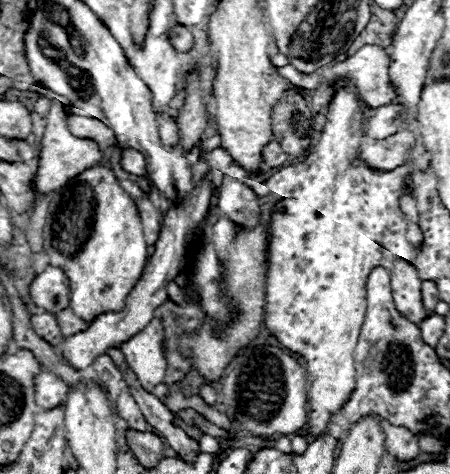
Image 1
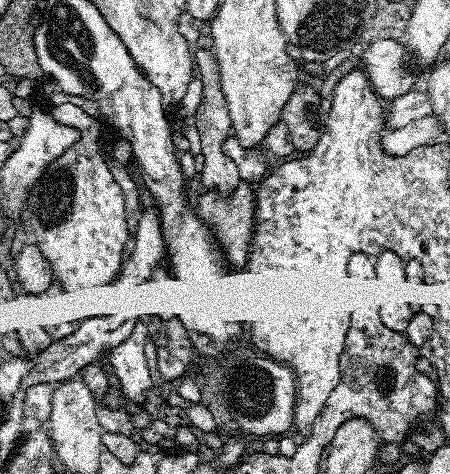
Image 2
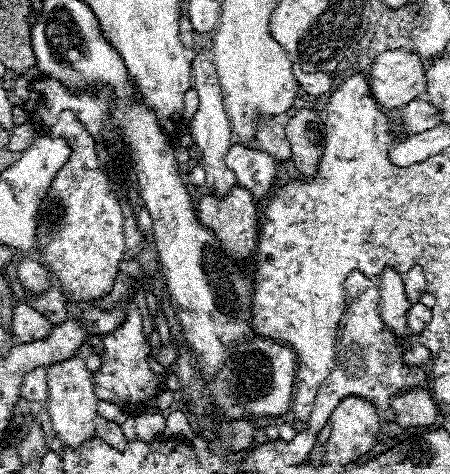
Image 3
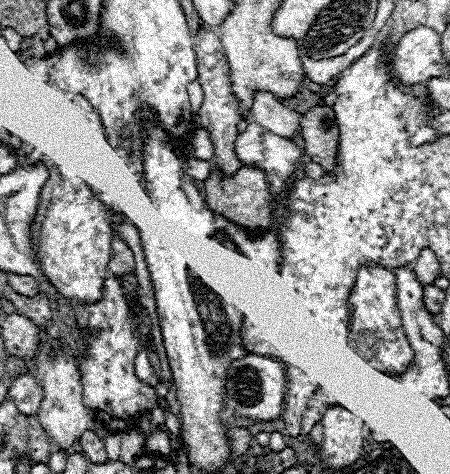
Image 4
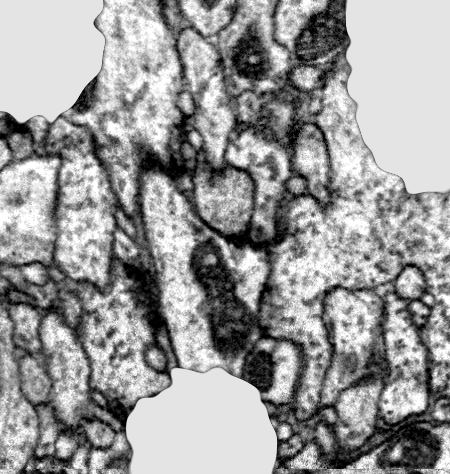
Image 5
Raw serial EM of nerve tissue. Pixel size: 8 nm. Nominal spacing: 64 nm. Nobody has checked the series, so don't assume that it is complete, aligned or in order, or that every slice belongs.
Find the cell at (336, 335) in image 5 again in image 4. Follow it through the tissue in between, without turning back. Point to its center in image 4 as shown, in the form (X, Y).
(373, 309)

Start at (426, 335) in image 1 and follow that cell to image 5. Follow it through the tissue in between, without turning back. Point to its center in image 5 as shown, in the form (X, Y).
(419, 311)

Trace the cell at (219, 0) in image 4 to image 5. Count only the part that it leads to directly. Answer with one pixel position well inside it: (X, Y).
(210, 0)

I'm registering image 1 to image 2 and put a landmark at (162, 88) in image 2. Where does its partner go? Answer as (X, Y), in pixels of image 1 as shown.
(150, 90)

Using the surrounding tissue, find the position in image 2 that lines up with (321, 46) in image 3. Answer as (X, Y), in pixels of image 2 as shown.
(320, 31)

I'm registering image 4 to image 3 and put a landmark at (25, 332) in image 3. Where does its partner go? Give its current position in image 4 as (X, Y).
(17, 341)

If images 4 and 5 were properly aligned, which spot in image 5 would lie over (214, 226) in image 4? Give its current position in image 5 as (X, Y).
(204, 237)

